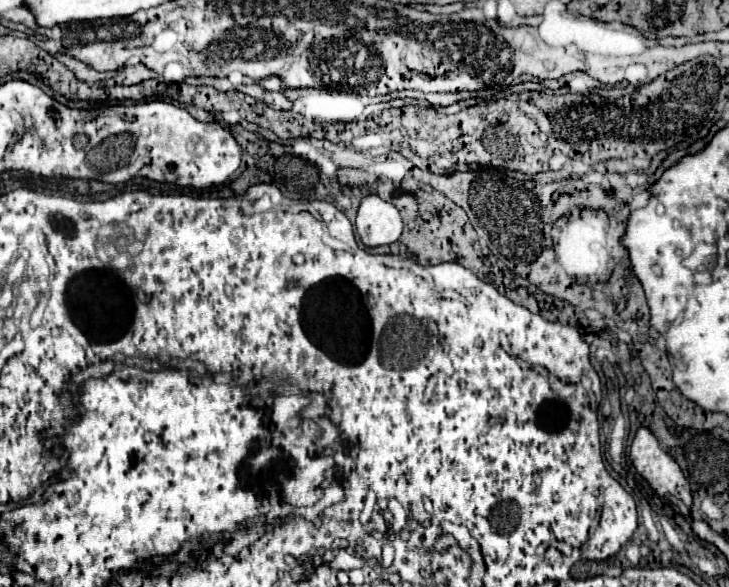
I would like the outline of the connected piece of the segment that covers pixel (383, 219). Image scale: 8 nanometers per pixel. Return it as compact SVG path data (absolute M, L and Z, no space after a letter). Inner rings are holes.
M369 194L361 200L355 228L365 246L383 246L399 240L403 222L395 204Z

